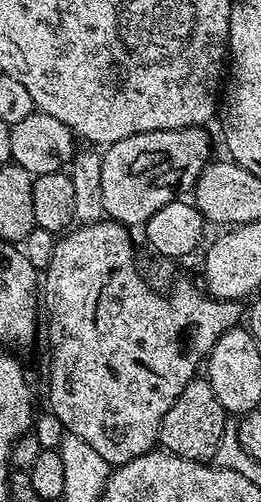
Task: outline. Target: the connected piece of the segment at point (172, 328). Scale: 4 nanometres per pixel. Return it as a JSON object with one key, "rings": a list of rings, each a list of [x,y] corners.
{"rings":[[[102,217],[99,223],[86,223],[83,227],[77,227],[67,230],[55,242],[51,261],[44,270],[44,291],[45,294],[46,291],[50,294],[50,343],[54,346],[54,356],[50,359],[50,407],[48,411],[60,420],[69,434],[80,437],[80,441],[88,441],[88,445],[92,445],[92,449],[100,453],[105,463],[121,465],[155,450],[160,425],[168,409],[172,409],[176,397],[180,397],[180,393],[184,393],[187,385],[199,374],[200,364],[209,356],[214,348],[214,342],[228,329],[239,326],[241,319],[238,318],[241,315],[243,318],[244,307],[241,302],[232,299],[216,299],[201,290],[198,292],[190,283],[182,283],[178,288],[175,286],[172,291],[174,296],[169,299],[169,294],[154,290],[147,276],[138,272],[138,259],[134,256],[134,243],[130,240],[131,232],[125,225],[116,223],[109,217]]]}

